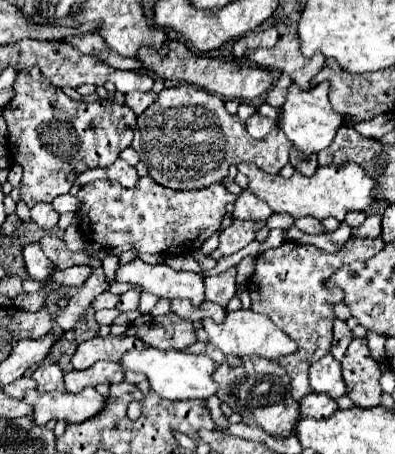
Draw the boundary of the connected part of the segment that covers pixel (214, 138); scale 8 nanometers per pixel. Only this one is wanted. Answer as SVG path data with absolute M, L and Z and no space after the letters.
M187 84L161 90L159 98L137 116L131 146L149 168L149 176L157 184L173 190L199 190L221 182L227 176L229 166L241 162L253 162L267 174L279 174L279 170L289 162L291 150L281 128L275 126L265 140L253 140L239 116L225 110L219 96Z

